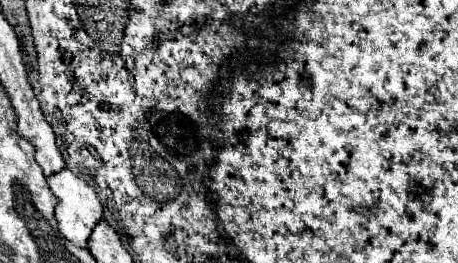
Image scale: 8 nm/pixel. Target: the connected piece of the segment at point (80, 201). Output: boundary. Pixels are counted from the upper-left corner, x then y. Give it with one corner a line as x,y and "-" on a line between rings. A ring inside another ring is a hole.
61,169
59,173
53,173
47,181
49,181
51,193
57,197
55,217
59,221
59,231
77,247
87,247
87,239
89,239
95,223
99,221
99,217
103,217
103,207
101,207
101,201
97,197
95,189
91,185
87,185
81,177
73,175
69,169

